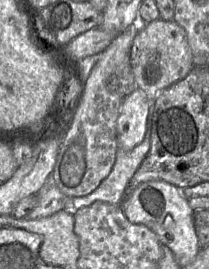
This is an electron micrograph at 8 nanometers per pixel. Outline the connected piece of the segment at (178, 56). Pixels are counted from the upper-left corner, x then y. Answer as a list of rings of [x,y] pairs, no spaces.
[[[162,19],[142,25],[131,46],[130,65],[137,87],[143,90],[149,101],[155,101],[158,94],[165,88],[184,79],[193,69],[192,53],[187,41],[185,30],[174,20]]]

